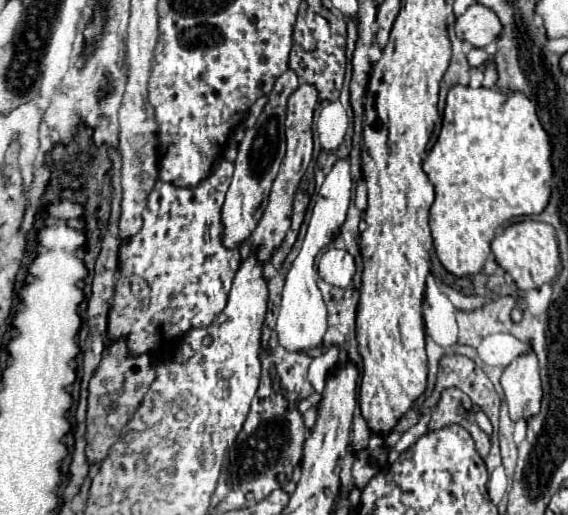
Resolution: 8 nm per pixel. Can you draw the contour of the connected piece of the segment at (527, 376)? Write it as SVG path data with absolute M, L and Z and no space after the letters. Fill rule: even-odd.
M533 352L519 356L505 368L501 376L501 386L513 422L529 420L535 414L539 414L543 388L537 358Z

